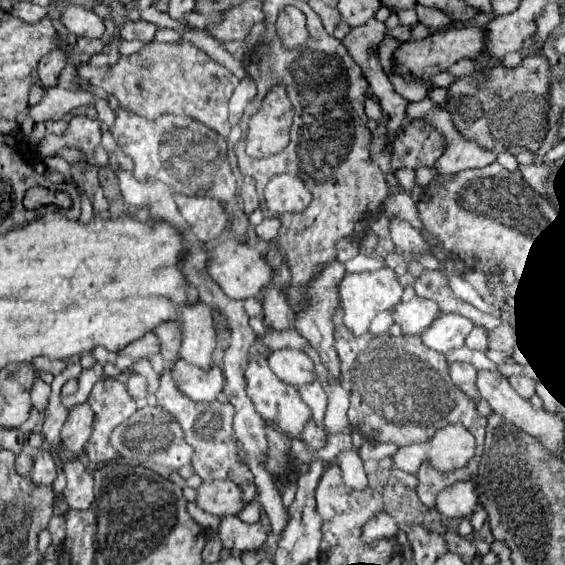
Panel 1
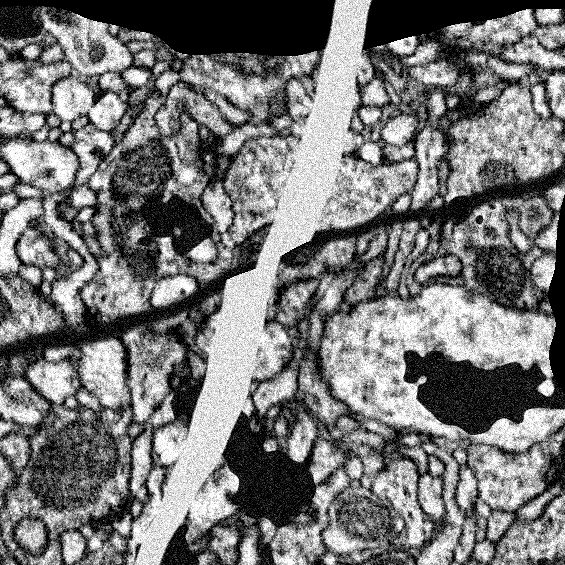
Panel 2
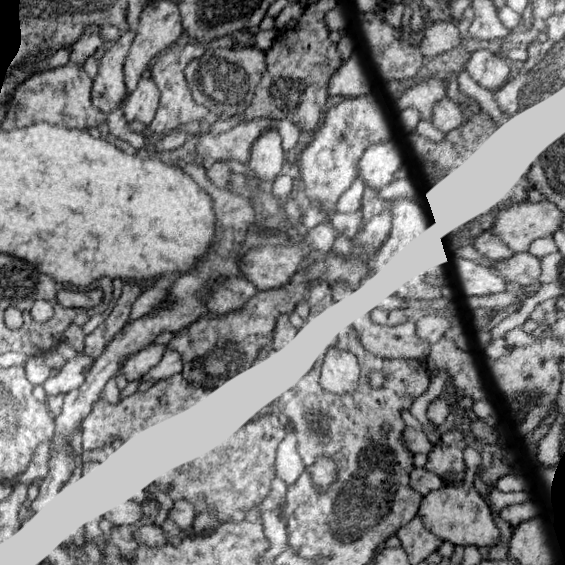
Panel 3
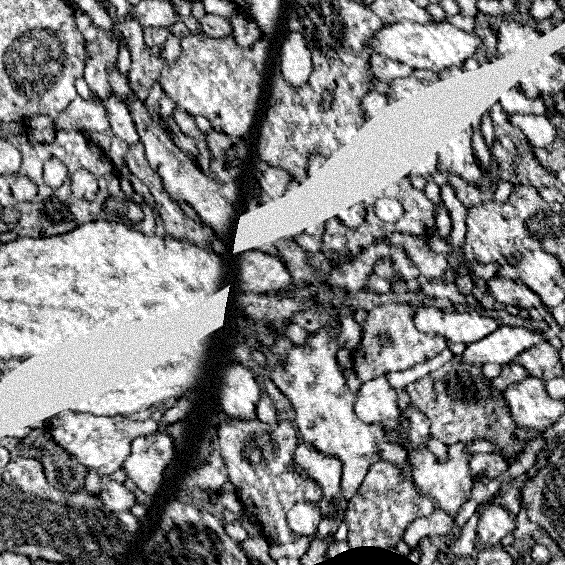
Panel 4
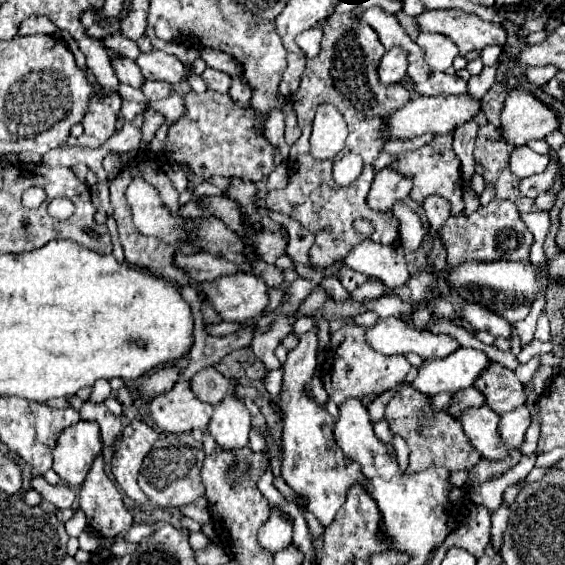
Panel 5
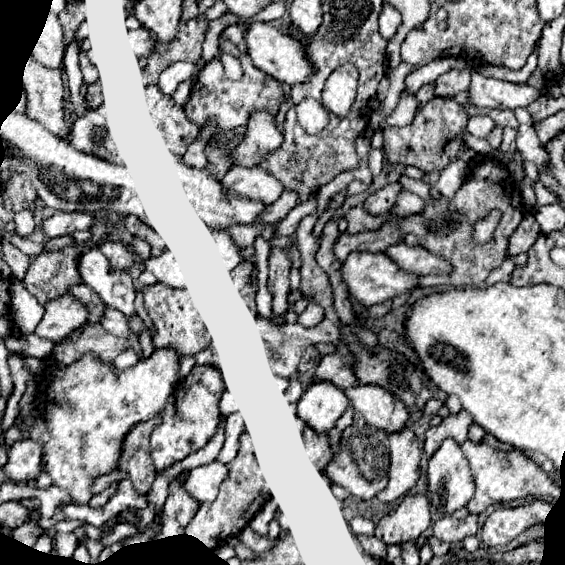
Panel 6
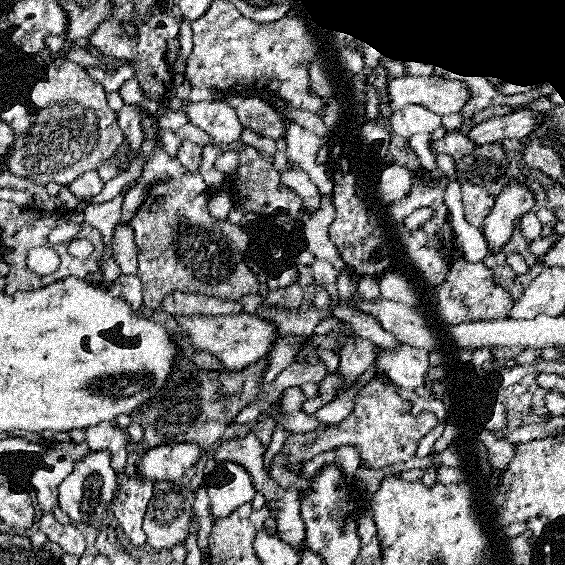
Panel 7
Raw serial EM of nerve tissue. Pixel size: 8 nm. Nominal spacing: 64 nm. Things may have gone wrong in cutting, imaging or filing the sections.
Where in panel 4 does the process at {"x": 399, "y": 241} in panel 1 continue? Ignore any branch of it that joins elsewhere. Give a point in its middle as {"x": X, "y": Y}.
{"x": 509, "y": 292}

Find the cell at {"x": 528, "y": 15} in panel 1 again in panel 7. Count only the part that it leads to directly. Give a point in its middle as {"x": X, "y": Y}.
{"x": 517, "y": 200}

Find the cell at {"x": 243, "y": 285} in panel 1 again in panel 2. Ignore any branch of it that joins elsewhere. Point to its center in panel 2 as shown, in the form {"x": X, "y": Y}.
{"x": 269, "y": 348}

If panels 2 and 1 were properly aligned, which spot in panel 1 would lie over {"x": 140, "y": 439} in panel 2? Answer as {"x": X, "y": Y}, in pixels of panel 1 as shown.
{"x": 330, "y": 364}

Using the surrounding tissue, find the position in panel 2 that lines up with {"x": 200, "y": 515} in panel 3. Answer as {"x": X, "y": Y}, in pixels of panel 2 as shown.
{"x": 283, "y": 136}

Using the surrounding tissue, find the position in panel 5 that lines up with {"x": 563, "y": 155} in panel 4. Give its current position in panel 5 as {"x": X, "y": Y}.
{"x": 542, "y": 180}

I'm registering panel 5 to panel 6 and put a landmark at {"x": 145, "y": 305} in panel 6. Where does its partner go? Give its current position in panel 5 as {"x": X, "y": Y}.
{"x": 398, "y": 380}

